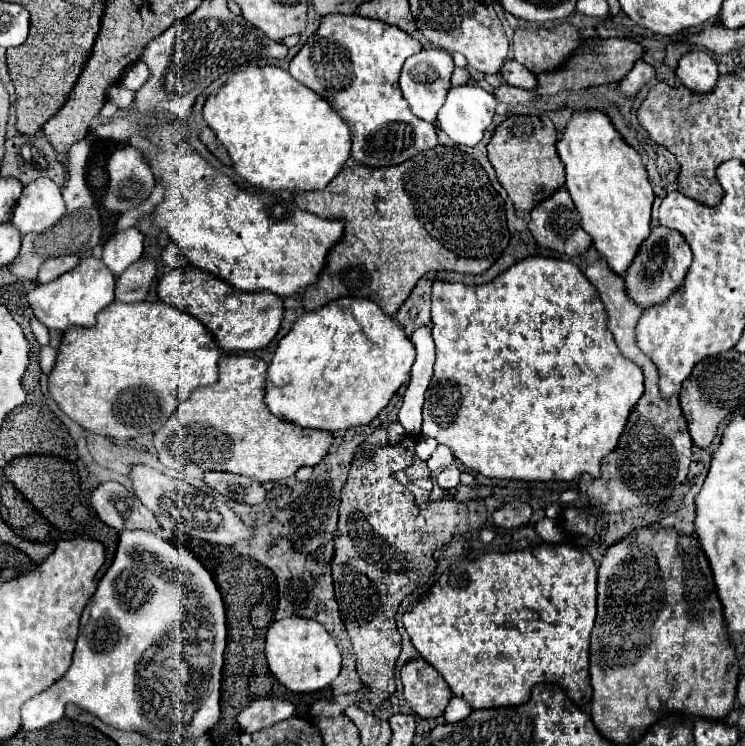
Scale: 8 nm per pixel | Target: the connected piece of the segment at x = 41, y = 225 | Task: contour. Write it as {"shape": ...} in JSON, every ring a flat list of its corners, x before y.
{"shape":[[36,179,26,185,16,207,12,225,22,233,44,233,50,229,66,211,62,189,52,179]]}

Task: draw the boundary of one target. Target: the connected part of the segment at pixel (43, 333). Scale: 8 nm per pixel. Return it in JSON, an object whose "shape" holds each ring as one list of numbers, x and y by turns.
{"shape":[[32,317,32,333,40,345,48,345,48,329,36,317]]}

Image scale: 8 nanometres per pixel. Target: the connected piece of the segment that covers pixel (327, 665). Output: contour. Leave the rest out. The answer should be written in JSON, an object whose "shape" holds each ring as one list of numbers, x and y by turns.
{"shape":[[286,617,274,621,266,633,266,661,272,675,292,693,314,693,332,685,340,673,340,651,334,637,314,619]]}

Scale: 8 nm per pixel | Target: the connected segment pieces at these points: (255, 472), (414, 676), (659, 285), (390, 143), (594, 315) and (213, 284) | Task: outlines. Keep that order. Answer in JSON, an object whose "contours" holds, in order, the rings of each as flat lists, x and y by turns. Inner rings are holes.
{"contours":[[[228,355,222,357,220,363,220,379,210,385,196,389,180,407,174,411,174,415,168,419,168,423,156,431,154,435,154,447,162,461,168,459,180,459,180,461,192,461,204,471,228,471,228,473,238,473,246,475,250,479,258,479,260,483,264,481,278,481,292,477,300,467,304,465,318,465,326,453,330,451,334,437,330,431,322,429,302,429,296,427,284,419,278,419,274,413,264,403,264,381,266,381,266,371,268,363,258,359,258,357,248,357,248,355]],[[414,657,404,663,400,677,404,697,416,715,422,719,432,719,444,713,452,699,452,691,430,663,426,663,422,657]],[[654,227,624,273,626,295,630,295,630,299,634,299,634,303,638,303,640,309,664,303,666,297,670,297,674,291,678,291,678,287,682,287,690,263,692,263,692,249,686,243,686,239,678,231]],[[326,15,322,17,318,29,314,35,308,37,304,47,296,53,296,57,290,61,290,75,304,83,306,87,320,93,334,111,350,125,352,131,352,157,366,167,388,167,398,165,422,151,428,151,436,145,436,127,432,123,426,123,412,115,406,99,402,97,402,91,398,87,400,69,406,61,406,57,418,53,422,45,404,33,398,27,392,27,388,23,382,23,378,19,366,19,362,15]],[[526,257,526,259,520,259,518,263,514,263,510,269,506,269,504,273,500,273,494,281,490,283,484,283,484,285,464,285,464,283,446,283,446,281,434,281,432,285,432,337,434,337,434,343,436,343,436,363,434,363,434,377,430,381,430,387,426,391,426,401,424,401,424,423,422,423,422,433,424,435,430,435,434,437,440,445,446,445,452,449,454,457,466,465,468,469,472,471,478,471,482,473,484,477,490,477,490,479,522,479,522,481,572,481,576,477,580,477,582,473,590,473,592,477,598,477,600,475,600,461,602,457,606,457,606,453,614,451,616,443,618,443,618,437,620,433,624,431,624,425,626,425,626,419,632,411,632,407,636,405,636,401,640,399,642,391,644,391,644,377,642,377,642,371,640,367,626,359,620,351,618,351,618,345,614,343,614,337,610,335,610,331,606,331,606,313,604,313,604,307,602,307,602,301,598,299,598,291,594,291,592,283,584,277,584,273,570,261,564,261,564,259,550,259,550,257]],[[196,267,174,269,162,275,156,285,156,293,164,303,170,303,202,321,202,325,206,325,206,329,216,337,222,351,264,349,276,337,284,315,282,299,272,291,246,293]]]}

